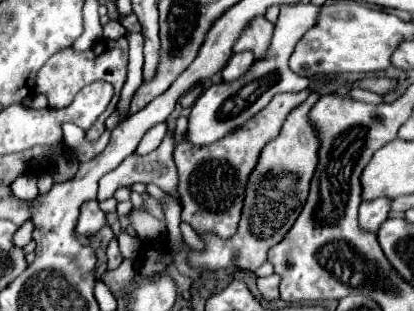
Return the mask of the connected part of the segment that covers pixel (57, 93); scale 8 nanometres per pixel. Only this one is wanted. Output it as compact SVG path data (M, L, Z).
M103 40L97 46L91 47L85 52L76 52L71 47L65 48L57 54L53 54L45 66L37 72L37 92L45 92L48 99L49 108L65 108L71 104L73 98L85 84L91 84L95 80L105 80L109 84L113 84L115 94L107 106L107 110L97 118L97 122L87 130L87 140L97 140L103 132L103 124L105 120L111 116L117 100L119 100L119 92L127 80L127 62L129 62L129 54L127 54L127 40Z

